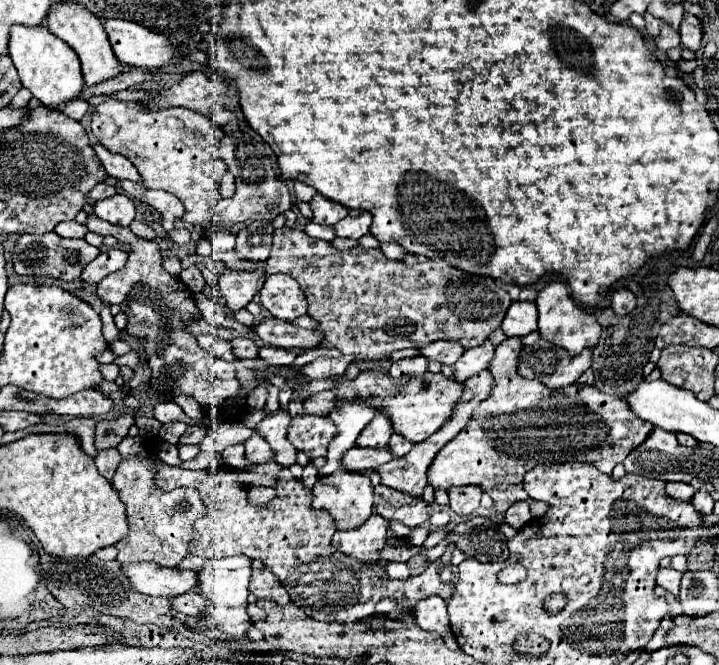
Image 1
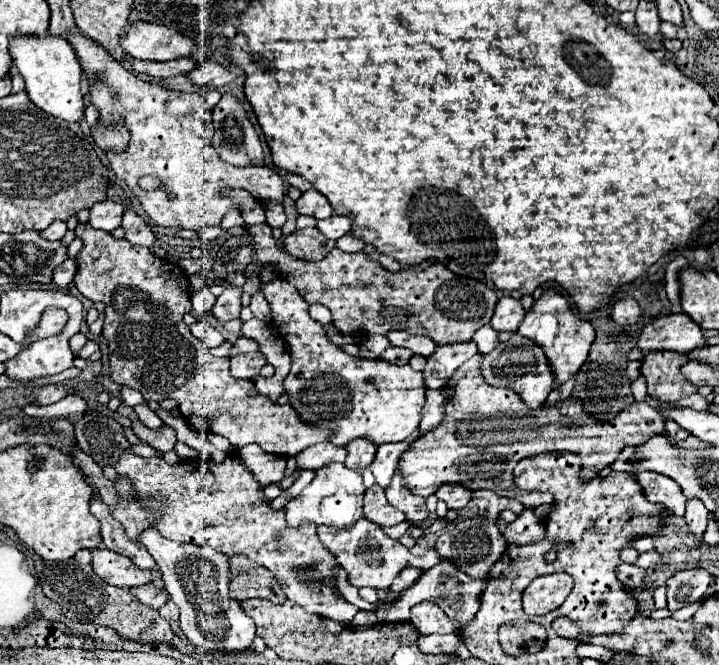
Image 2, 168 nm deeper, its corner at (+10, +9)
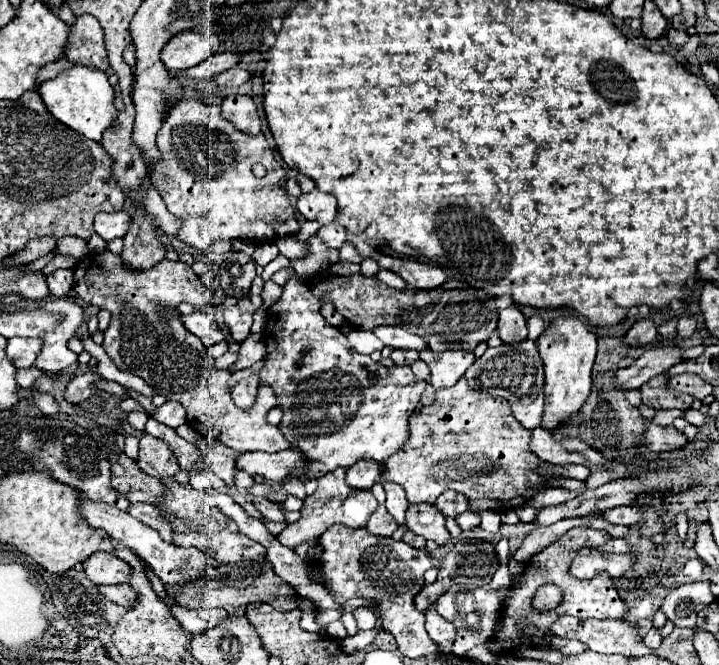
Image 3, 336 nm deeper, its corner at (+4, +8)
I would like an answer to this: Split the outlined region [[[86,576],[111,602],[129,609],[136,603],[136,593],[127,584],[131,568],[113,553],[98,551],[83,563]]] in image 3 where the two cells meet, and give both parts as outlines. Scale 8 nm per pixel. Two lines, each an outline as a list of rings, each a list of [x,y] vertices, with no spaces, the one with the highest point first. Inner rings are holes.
[[[98,551],[83,563],[86,576],[97,585],[127,583],[131,568],[113,553]]]
[[[127,583],[97,585],[98,591],[111,602],[129,609],[136,603],[136,593]]]

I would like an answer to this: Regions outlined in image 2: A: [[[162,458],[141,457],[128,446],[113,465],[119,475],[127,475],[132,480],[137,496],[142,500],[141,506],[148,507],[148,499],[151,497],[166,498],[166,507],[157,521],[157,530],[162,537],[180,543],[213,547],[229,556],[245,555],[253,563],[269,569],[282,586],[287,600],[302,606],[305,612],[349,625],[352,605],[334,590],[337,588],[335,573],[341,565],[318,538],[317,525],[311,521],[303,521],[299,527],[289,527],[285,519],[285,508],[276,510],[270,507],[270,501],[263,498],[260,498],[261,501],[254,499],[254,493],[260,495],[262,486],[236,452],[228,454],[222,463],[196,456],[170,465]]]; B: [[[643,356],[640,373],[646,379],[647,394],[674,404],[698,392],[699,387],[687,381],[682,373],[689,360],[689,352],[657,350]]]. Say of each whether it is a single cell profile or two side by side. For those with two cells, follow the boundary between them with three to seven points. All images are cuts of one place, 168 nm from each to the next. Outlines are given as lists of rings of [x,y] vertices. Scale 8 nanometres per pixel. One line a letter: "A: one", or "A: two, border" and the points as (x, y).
A: one
B: one

